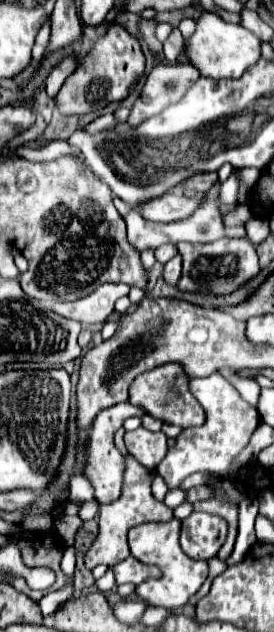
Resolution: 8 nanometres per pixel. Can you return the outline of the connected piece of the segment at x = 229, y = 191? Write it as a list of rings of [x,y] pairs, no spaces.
[[[235,170],[231,173],[231,176],[221,184],[220,187],[220,199],[224,204],[237,204],[238,184],[237,177],[235,176]]]

